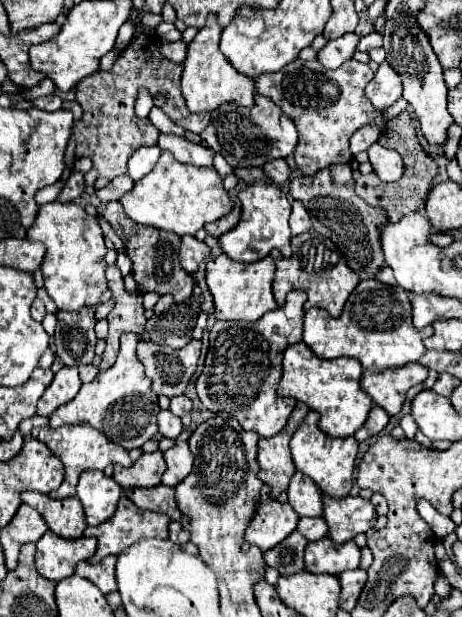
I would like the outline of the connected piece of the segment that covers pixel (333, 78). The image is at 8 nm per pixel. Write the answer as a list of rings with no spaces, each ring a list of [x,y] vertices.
[[[295,60],[275,74],[261,74],[255,78],[255,92],[271,98],[295,122],[299,144],[293,156],[303,174],[315,174],[325,166],[353,160],[353,154],[349,152],[349,138],[355,130],[379,116],[363,92],[371,78],[371,68],[357,60],[347,60],[337,70],[327,70],[317,60]]]

